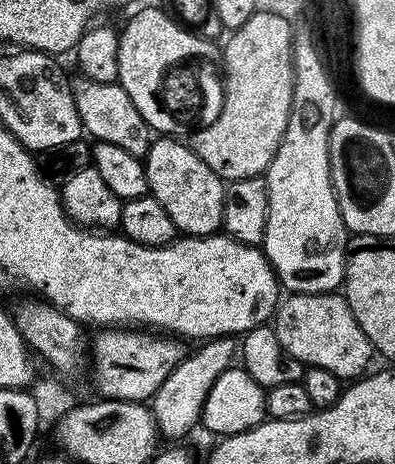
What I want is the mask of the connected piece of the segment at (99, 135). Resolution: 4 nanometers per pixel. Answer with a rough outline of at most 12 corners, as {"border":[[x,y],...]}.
{"border":[[72,81],[83,132],[144,158],[154,134],[119,83]]}

